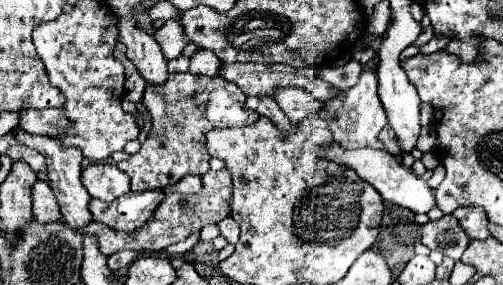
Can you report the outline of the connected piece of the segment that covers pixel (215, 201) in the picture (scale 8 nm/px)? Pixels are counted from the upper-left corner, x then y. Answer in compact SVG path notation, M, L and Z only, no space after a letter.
M225 168L219 170L219 172L209 170L203 176L203 188L201 188L201 192L191 194L191 196L183 196L183 194L177 194L177 192L175 194L171 194L171 192L165 194L163 202L155 208L155 214L139 230L135 230L135 232L115 232L111 228L107 228L105 224L91 222L89 226L85 226L85 232L97 236L99 248L107 256L111 256L115 252L121 252L121 250L137 250L137 252L151 250L151 252L161 252L167 246L185 240L189 234L199 232L205 224L217 224L225 216L229 216L231 190L233 190L233 184L231 184L231 172L229 170L225 170Z

